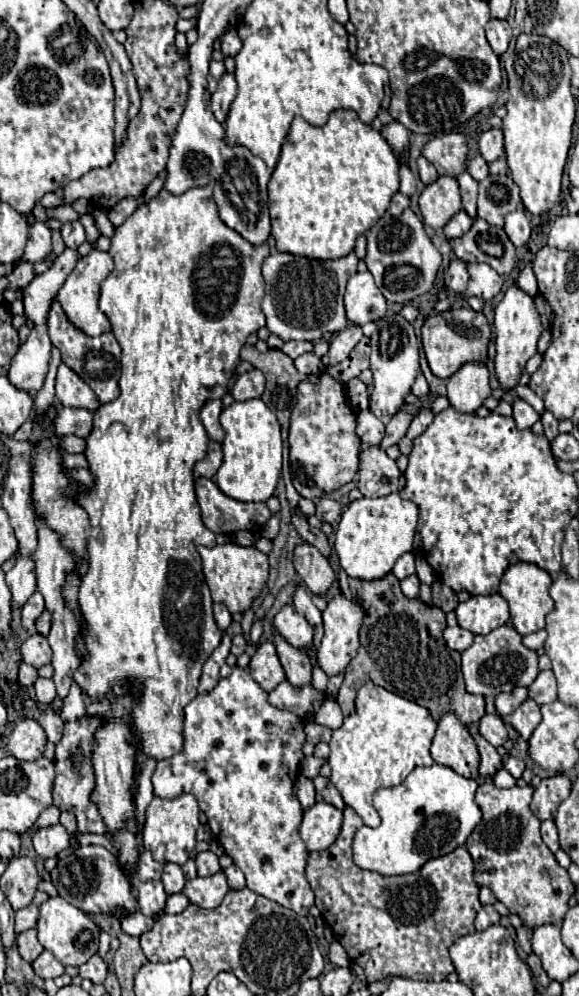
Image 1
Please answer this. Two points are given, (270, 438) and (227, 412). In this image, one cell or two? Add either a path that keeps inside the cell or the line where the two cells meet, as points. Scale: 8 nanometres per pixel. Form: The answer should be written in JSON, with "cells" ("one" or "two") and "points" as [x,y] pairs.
{"cells":"one","points":[[250,433],[242,416]]}

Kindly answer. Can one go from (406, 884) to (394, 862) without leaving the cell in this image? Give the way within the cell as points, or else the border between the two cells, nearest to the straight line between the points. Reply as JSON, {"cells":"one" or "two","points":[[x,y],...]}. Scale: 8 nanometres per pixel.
{"cells":"two","points":[[365,824],[354,835],[353,860],[362,869],[376,871],[380,875],[392,876],[416,873],[426,861],[451,853],[456,847],[465,846]]}

